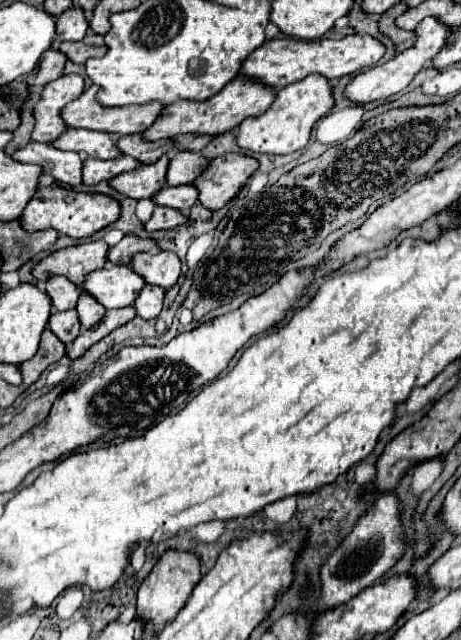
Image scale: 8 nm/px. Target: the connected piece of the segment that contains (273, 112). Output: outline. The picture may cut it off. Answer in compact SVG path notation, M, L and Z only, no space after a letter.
M308 75L306 79L280 89L276 101L264 115L244 119L244 123L240 123L240 133L236 135L238 145L242 149L258 153L280 153L280 155L294 153L306 147L314 123L322 115L330 113L332 107L334 107L334 93L328 79L324 79L322 75Z

